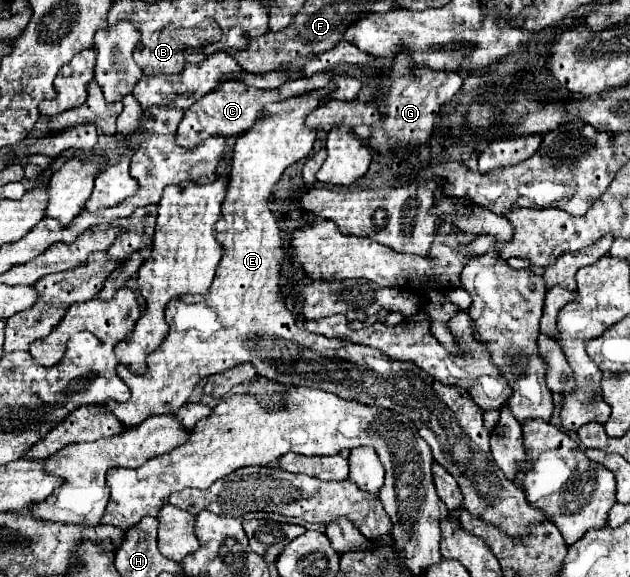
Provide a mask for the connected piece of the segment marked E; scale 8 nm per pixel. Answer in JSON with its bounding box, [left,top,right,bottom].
[100,83,546,537]

